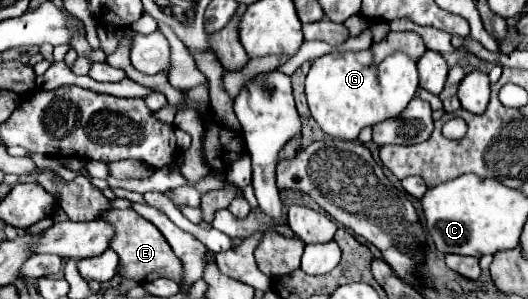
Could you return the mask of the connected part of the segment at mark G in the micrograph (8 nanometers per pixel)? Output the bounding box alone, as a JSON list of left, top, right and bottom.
[306,49,418,139]

